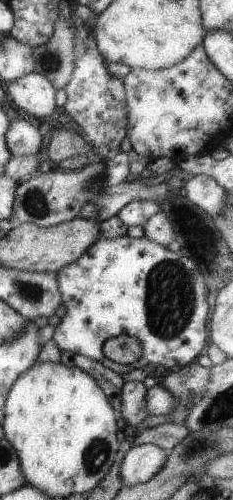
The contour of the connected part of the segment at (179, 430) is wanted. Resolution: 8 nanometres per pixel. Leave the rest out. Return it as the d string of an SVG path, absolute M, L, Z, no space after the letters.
M167 421L154 428L141 430L140 435L135 437L132 446L154 444L170 452L188 435L188 432L190 431L184 424Z

